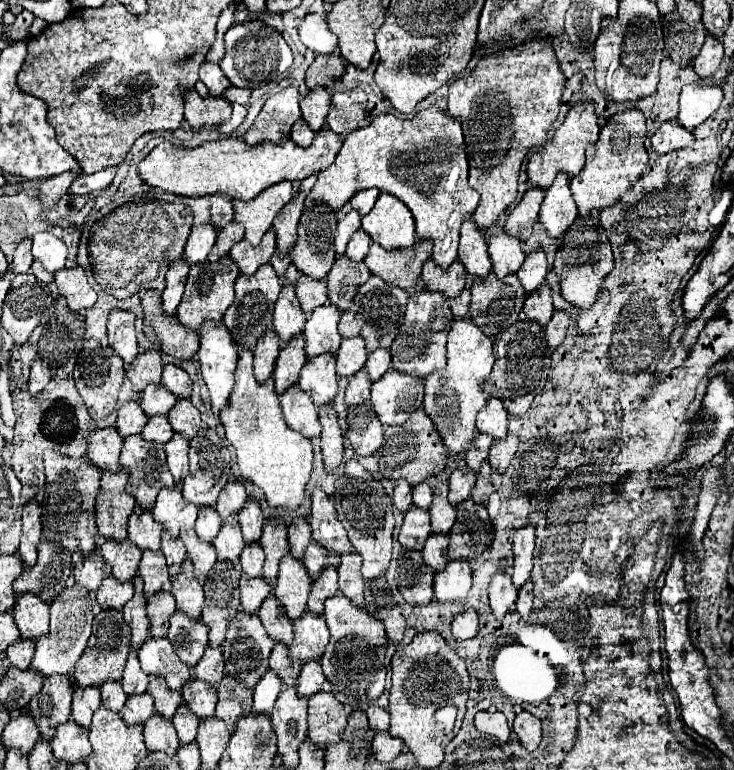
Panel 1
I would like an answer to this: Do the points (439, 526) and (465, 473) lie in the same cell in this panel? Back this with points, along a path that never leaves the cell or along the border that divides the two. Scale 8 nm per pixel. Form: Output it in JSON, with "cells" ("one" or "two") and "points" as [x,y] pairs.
{"cells":"two","points":[[446,478],[449,482],[448,500],[454,506],[456,506]]}

